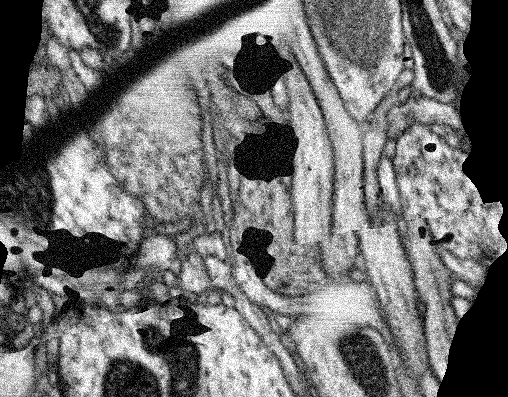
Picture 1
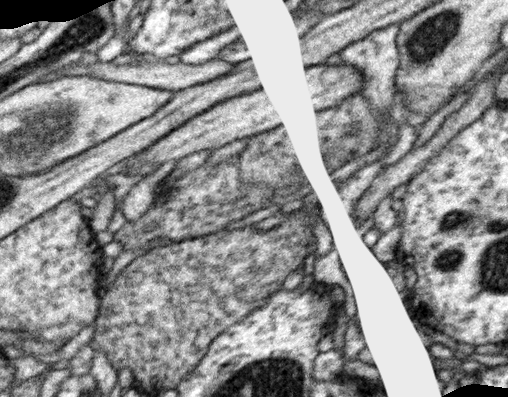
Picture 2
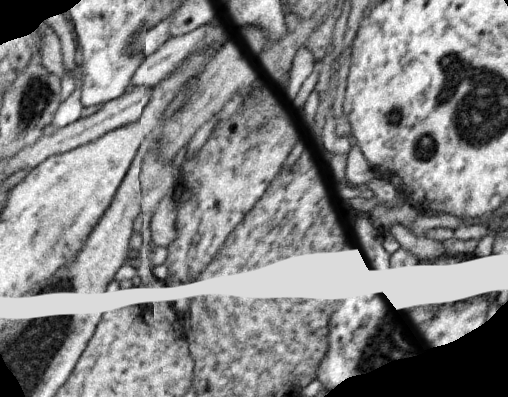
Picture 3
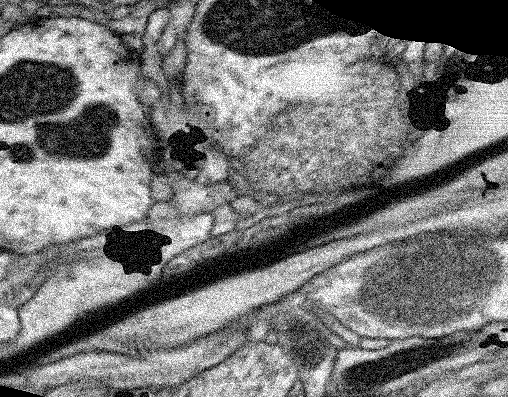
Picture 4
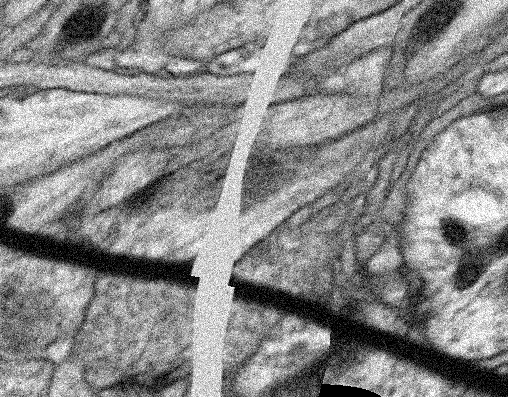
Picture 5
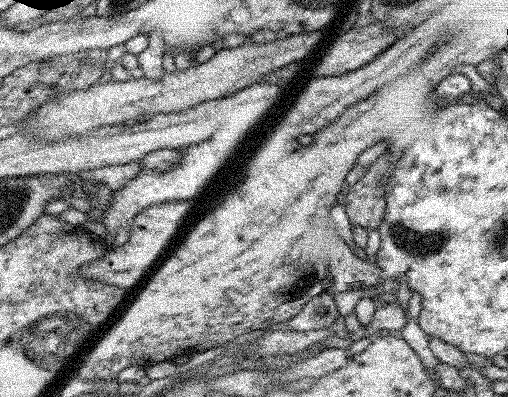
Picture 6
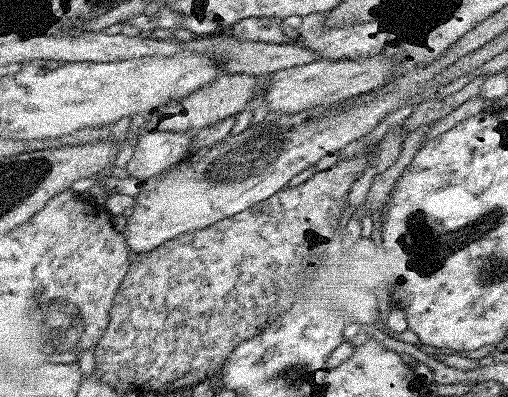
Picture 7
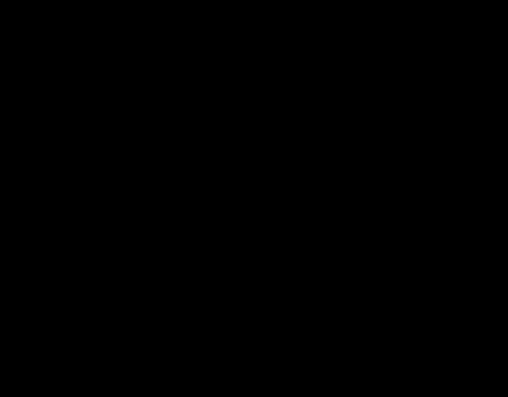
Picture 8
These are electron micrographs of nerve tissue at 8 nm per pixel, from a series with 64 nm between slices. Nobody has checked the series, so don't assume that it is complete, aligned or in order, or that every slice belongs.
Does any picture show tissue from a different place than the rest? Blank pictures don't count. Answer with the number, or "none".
none

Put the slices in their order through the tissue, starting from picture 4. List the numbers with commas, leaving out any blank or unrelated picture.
4, 1, 2, 3, 5, 7, 6

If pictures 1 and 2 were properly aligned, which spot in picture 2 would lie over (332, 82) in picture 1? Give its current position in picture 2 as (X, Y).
(119, 137)

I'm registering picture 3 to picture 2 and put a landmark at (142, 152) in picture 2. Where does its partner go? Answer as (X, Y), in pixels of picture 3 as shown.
(145, 174)

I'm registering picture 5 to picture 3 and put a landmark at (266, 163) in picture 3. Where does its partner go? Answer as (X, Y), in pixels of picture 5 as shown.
(249, 230)

